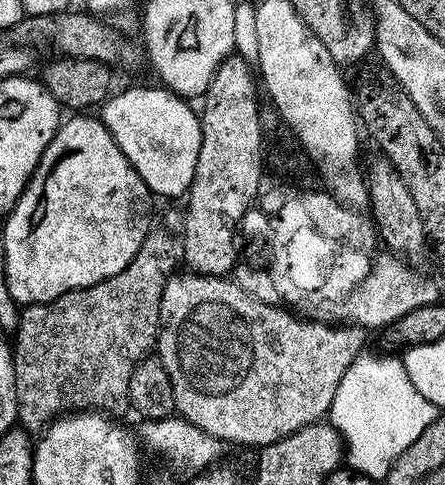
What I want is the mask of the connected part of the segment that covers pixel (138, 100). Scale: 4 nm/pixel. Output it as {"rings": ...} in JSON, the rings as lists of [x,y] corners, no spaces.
{"rings":[[[136,86],[128,88],[116,96],[111,95],[101,107],[100,119],[128,158],[131,166],[140,174],[141,180],[155,196],[164,198],[183,197],[189,193],[192,178],[195,176],[196,161],[199,158],[202,141],[201,119],[190,108],[189,101],[164,86],[148,88]]]}

